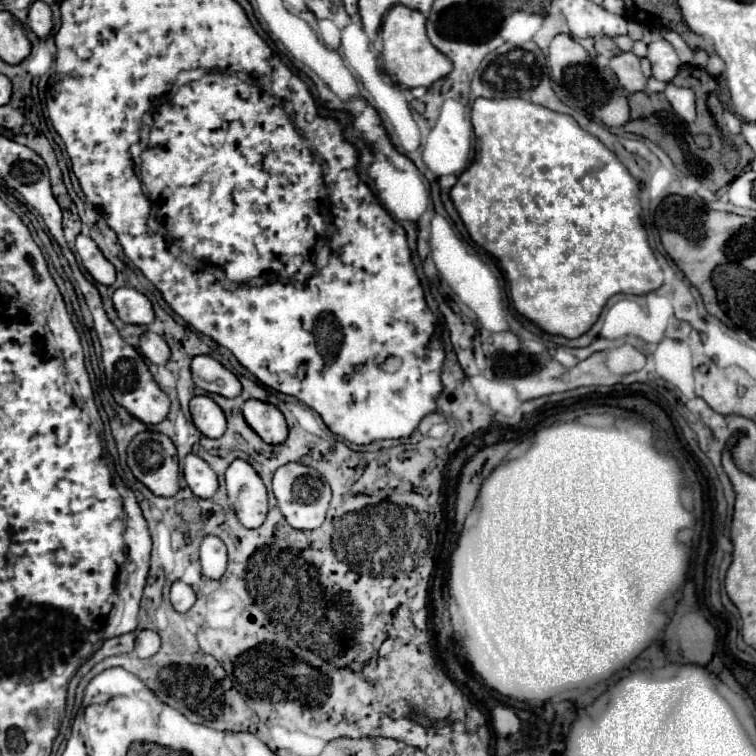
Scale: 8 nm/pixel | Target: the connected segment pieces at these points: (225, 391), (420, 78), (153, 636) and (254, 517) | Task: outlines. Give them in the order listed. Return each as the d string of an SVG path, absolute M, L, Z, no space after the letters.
M195 356L191 360L191 376L195 386L205 392L221 394L225 398L235 398L241 394L241 382L235 378L235 374L231 374L211 356Z
M395 4L389 10L387 20L381 28L381 38L383 38L383 52L381 52L383 68L385 72L397 78L397 84L403 84L407 88L417 86L429 88L433 82L445 78L453 70L453 62L443 52L433 48L433 44L429 42L425 32L425 16L417 10L411 10L403 4Z
M141 630L137 634L137 640L135 640L135 654L139 658L149 658L157 652L157 648L161 646L161 640L159 640L159 634L153 632L153 630Z
M233 460L225 472L229 502L245 528L259 528L267 516L267 488L255 468L245 460Z

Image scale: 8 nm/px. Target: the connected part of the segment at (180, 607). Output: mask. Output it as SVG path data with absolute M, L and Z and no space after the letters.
M177 580L173 586L171 586L171 592L169 592L169 600L173 604L173 608L177 612L187 612L193 604L195 604L195 592L191 586L187 586L185 582Z

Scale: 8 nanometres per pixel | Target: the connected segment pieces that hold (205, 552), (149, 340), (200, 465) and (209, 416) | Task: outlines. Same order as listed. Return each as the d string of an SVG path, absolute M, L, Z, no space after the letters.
M205 536L201 542L201 568L203 576L219 580L225 574L227 568L227 548L223 540L217 540L217 536Z
M145 332L141 334L139 338L139 348L141 348L141 354L157 364L157 366L163 366L165 360L169 360L169 346L165 344L165 340L161 340L161 336L157 336L155 332Z
M189 454L185 458L185 480L191 488L191 492L197 498L211 498L217 492L217 474L209 468L209 464L205 460L201 460L199 456Z
M195 396L189 404L189 410L191 410L191 418L193 418L195 428L203 436L207 436L207 438L221 438L223 436L223 432L227 428L225 414L209 396Z

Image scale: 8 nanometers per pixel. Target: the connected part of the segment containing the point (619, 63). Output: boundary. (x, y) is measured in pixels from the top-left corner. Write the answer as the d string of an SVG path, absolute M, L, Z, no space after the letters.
M625 52L611 58L609 68L617 74L621 86L627 88L629 94L643 92L647 88L647 78L641 72L641 60L633 52Z

